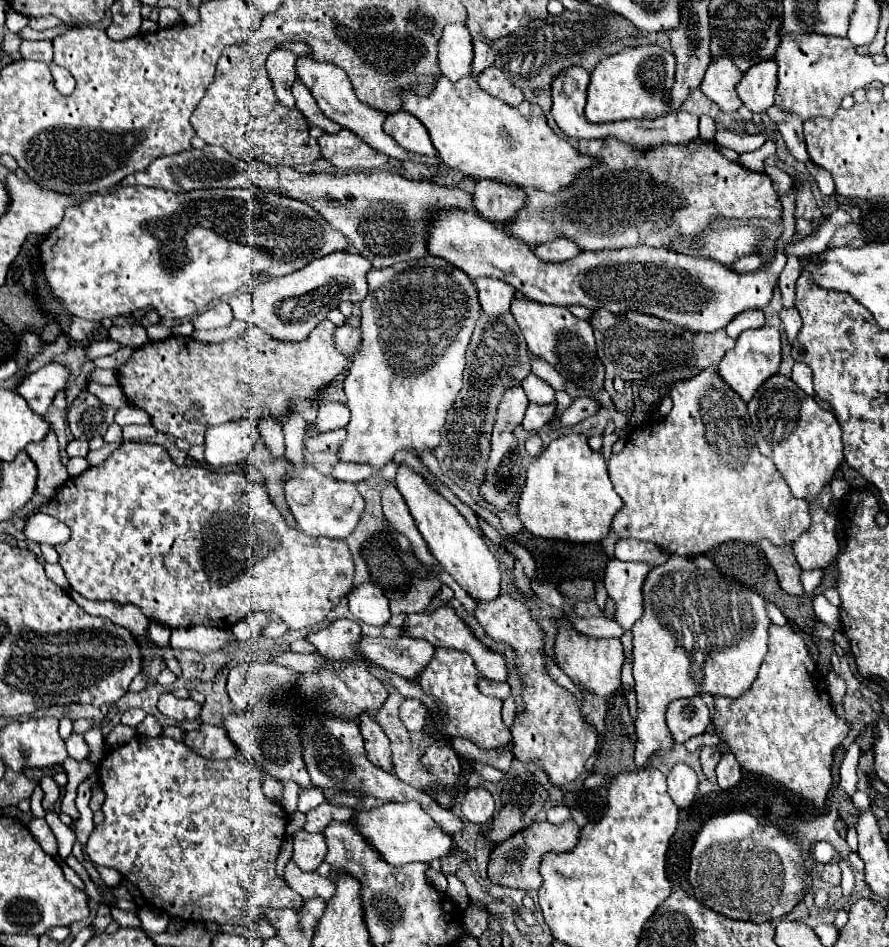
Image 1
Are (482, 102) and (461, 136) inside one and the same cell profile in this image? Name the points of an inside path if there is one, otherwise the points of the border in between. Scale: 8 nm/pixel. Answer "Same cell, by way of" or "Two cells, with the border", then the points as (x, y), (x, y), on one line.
Same cell, by way of (480, 121)

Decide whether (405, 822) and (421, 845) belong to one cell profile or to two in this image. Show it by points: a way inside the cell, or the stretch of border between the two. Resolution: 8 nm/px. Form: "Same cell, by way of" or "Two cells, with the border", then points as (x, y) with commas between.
Same cell, by way of (420, 831)

